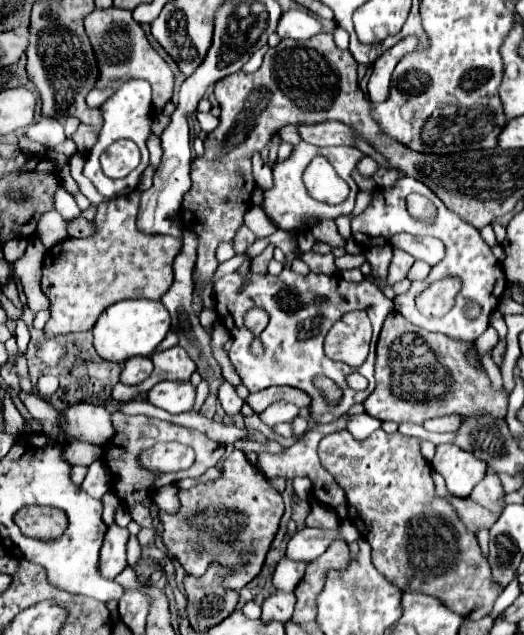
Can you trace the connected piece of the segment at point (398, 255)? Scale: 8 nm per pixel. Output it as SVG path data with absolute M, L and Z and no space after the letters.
M392 248L394 250L394 256L392 256L392 262L390 262L390 270L388 270L388 282L394 284L394 282L400 282L406 278L410 266L414 264L414 258L400 250L400 248Z

